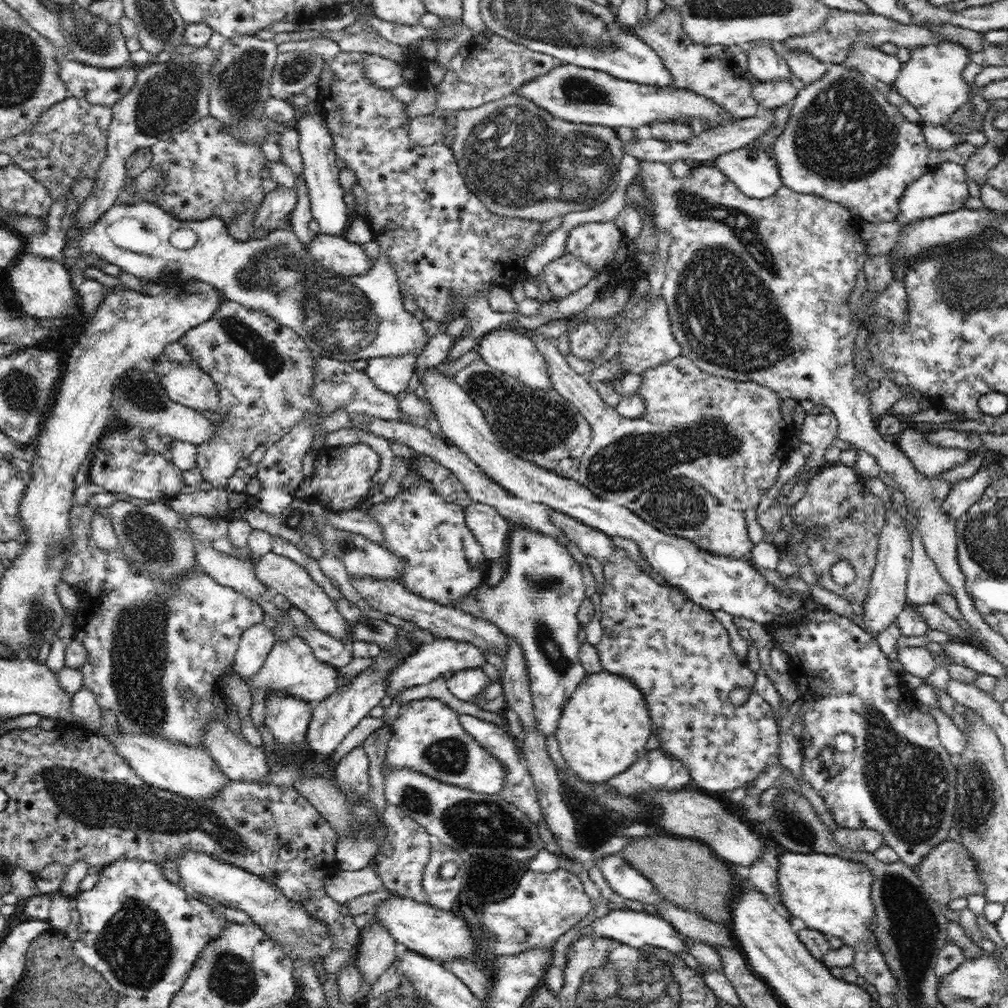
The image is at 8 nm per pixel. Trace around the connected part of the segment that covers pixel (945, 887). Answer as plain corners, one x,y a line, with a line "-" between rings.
953,824
946,840
932,848
923,864
914,869
930,898
942,905
947,905
951,900
961,896
967,898
971,894
985,894
985,886
977,867
976,860
963,847
958,824

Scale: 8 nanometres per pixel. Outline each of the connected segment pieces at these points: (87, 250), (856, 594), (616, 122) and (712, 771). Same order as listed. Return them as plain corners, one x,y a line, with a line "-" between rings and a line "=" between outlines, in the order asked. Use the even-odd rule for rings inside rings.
116,201
111,209
104,213
87,233
76,233
76,226
68,230
65,246
73,244
81,250
85,257
103,259
119,266
124,272
134,274
144,283
156,283
162,279
166,283
178,282
180,279
190,282
198,281
216,286
226,295
226,300
243,303
255,310
264,310
272,318
278,319
284,326
295,330
307,344
314,355
340,361
368,360
378,356
404,356
419,354
425,349
428,335
424,333
422,321
408,312
403,305
403,294
397,284
396,273
393,272
384,255
373,262
366,274
346,277
324,268
317,262
310,261
305,244
300,242
291,227
280,226
270,232
266,238
259,236
254,240
241,242
228,234
227,225
221,218
214,216
202,221
180,221
168,214
155,202
138,201
124,205
-
188,226
196,232
198,242
190,250
178,250
170,244
172,232
=
841,462
826,464
820,474
809,479
804,495
788,507
787,514
800,528
801,537
806,541
806,553
820,586
850,604
859,602
864,605
877,564
879,534
884,526
884,503
866,488
855,467
-
840,559
848,560
856,572
856,580
848,586
838,586
832,580
830,568
=
562,64
550,69
546,75
538,76
518,88
522,97
534,101
541,109
548,110
549,114
567,122
586,125
602,125
616,129
619,126
640,128
653,123
670,123
680,121
697,123
702,118
707,118
712,128
724,122
732,121
720,107
710,100
692,93
684,88
668,87
656,89
637,82
622,81
601,70
592,70
576,65
=
614,547
613,554
609,556
609,561
604,564
604,592
602,592
602,614
601,626
603,636
600,643
595,647
598,649
601,665
604,671
628,677
636,688
644,694
644,700
648,704
647,708
652,721
652,732
657,736
660,747
673,754
688,769
689,776
704,792
718,795
720,797
732,793
735,788
746,787
762,774
766,764
769,764
770,756
776,754
779,748
778,722
775,719
776,714
772,709
772,704
767,699
762,698
755,691
756,673
746,665
746,658
740,660
730,647
729,634
726,628
712,615
710,610
700,607
698,604
688,599
688,596
672,585
661,586
654,581
650,575
646,574
636,562
630,560
630,556
624,552
624,549
-
734,688
744,688
749,692
749,697
742,706
733,706
728,694

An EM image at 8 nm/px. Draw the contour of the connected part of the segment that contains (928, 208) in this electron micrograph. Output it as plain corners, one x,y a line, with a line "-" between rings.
944,162
932,167
928,174
912,182
902,193
898,203
898,220
908,223
909,219
930,218
938,214
960,210
970,197
966,177
965,167
956,162

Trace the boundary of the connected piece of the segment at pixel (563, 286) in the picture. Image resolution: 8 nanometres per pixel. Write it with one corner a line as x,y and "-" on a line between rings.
570,253
552,260
543,268
542,273
555,298
570,296
576,289
586,286
595,276
592,268

